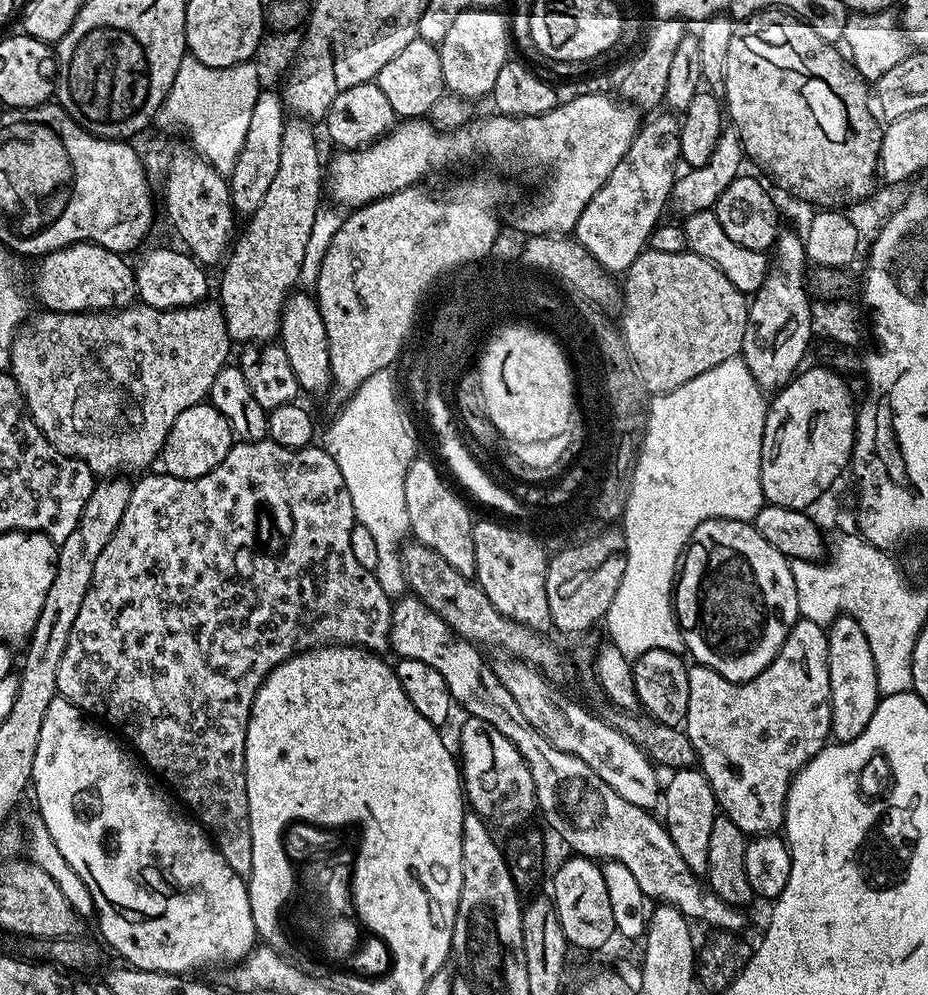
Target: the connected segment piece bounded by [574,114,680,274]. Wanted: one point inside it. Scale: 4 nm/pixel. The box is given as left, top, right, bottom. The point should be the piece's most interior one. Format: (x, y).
(615, 228)

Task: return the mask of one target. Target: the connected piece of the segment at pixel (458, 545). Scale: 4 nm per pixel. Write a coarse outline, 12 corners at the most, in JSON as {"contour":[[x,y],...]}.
{"contour":[[428,460],[406,470],[415,543],[476,575],[474,516]]}

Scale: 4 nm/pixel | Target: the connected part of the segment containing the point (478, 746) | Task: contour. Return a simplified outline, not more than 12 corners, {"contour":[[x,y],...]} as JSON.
{"contour":[[468,716],[458,763],[467,807],[497,829],[538,808],[514,742]]}

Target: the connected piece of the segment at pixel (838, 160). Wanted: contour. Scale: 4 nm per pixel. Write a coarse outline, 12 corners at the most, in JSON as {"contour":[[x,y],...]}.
{"contour":[[739,21],[722,100],[799,200],[873,195],[882,124],[843,51]]}

